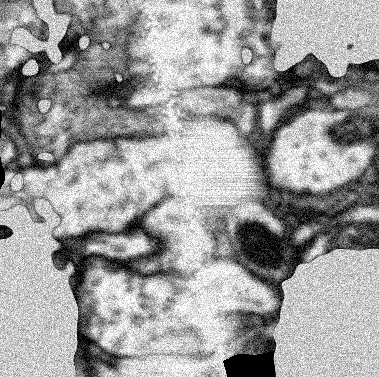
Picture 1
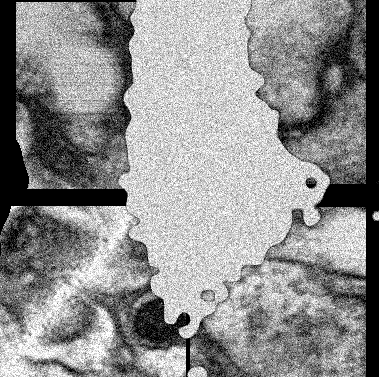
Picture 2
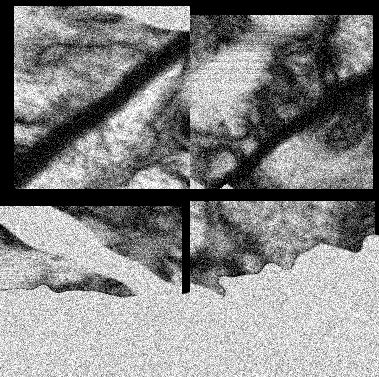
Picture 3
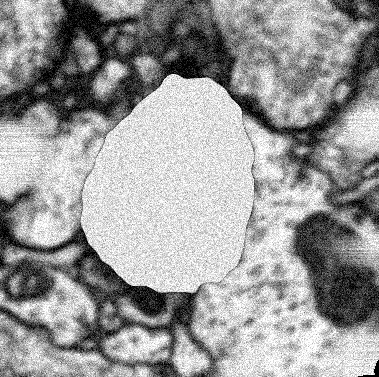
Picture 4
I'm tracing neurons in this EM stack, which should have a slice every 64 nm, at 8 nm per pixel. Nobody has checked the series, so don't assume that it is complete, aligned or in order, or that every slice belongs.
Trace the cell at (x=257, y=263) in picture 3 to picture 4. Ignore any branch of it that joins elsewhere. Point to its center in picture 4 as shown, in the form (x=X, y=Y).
(x=341, y=93)

